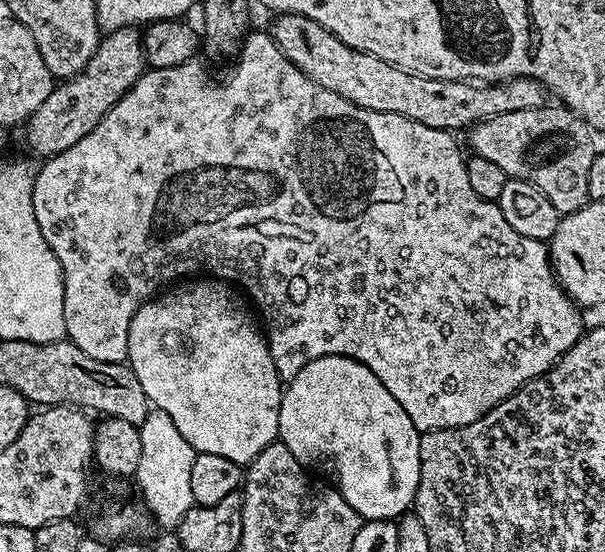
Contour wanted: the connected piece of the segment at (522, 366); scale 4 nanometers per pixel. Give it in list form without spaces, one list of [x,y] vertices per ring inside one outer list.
[[[249,31],[238,59],[231,65],[232,73],[225,78],[224,84],[212,80],[211,74],[198,63],[189,62],[174,66],[172,69],[153,68],[145,71],[144,75],[138,78],[135,86],[109,110],[106,118],[102,118],[102,122],[98,122],[98,126],[94,126],[94,130],[90,130],[90,134],[86,134],[86,138],[82,138],[82,142],[74,142],[74,146],[70,146],[70,150],[62,150],[56,156],[47,157],[41,163],[44,165],[39,165],[32,195],[34,218],[38,218],[42,238],[46,238],[46,242],[52,247],[62,266],[67,339],[71,340],[74,346],[78,346],[78,350],[82,350],[82,354],[90,354],[90,358],[98,358],[98,362],[125,363],[128,358],[130,322],[136,311],[153,299],[152,288],[161,287],[160,289],[163,289],[165,287],[163,284],[167,280],[176,282],[181,278],[203,273],[200,271],[205,268],[208,271],[205,273],[211,274],[213,277],[235,282],[241,289],[248,288],[247,295],[249,297],[252,295],[256,299],[255,307],[258,312],[258,307],[260,307],[259,315],[262,320],[262,315],[264,315],[263,323],[266,325],[268,349],[274,358],[274,366],[278,370],[281,381],[293,380],[298,374],[298,370],[302,370],[302,366],[323,356],[345,356],[351,360],[357,360],[376,375],[378,382],[382,382],[382,386],[386,386],[386,390],[390,390],[390,394],[394,394],[394,398],[398,398],[398,406],[402,406],[402,410],[406,410],[406,414],[410,414],[410,422],[414,422],[414,426],[423,434],[439,428],[461,428],[482,418],[494,406],[498,406],[508,396],[515,394],[523,384],[538,378],[543,372],[554,367],[566,354],[566,350],[570,350],[570,346],[574,346],[574,342],[578,342],[584,335],[586,323],[584,324],[583,318],[580,317],[581,309],[565,294],[564,287],[556,281],[556,274],[552,271],[549,245],[545,241],[526,238],[518,234],[510,226],[510,222],[506,222],[506,218],[502,218],[502,210],[497,201],[478,198],[478,194],[474,194],[474,190],[470,190],[470,178],[466,178],[468,160],[460,153],[460,148],[456,145],[455,138],[452,137],[455,135],[451,131],[438,130],[434,126],[422,126],[422,122],[414,122],[414,118],[406,118],[402,114],[382,114],[378,110],[362,110],[358,106],[346,102],[346,98],[338,98],[338,94],[330,94],[330,90],[322,90],[322,86],[318,86],[318,82],[310,82],[310,78],[306,78],[306,74],[302,74],[302,70],[298,70],[298,66],[294,66],[294,62],[290,62],[290,58],[286,58],[286,54],[277,46],[267,31]]]

